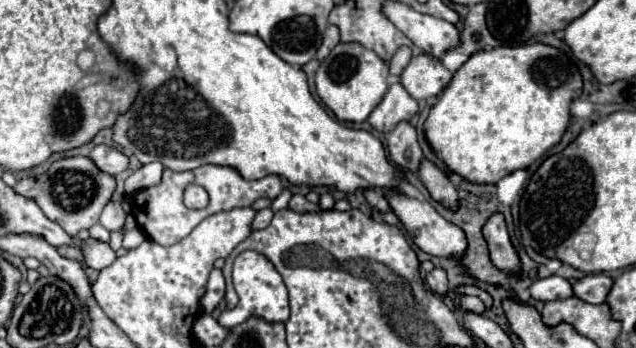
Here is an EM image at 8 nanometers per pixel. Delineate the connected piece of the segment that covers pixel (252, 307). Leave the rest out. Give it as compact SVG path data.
M243 251L235 263L233 263L233 285L239 295L239 303L231 311L223 311L217 317L217 323L221 327L235 327L249 319L251 315L259 315L265 321L287 321L289 319L289 297L285 283L281 275L275 271L275 267L259 253L255 251Z

